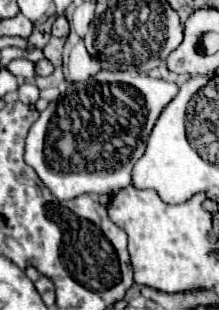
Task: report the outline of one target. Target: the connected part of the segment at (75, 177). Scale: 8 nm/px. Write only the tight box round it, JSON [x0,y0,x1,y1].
[24,70,178,200]

